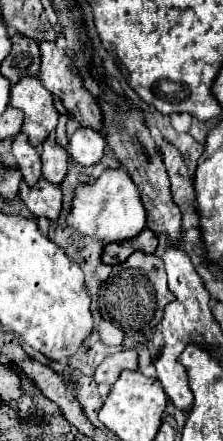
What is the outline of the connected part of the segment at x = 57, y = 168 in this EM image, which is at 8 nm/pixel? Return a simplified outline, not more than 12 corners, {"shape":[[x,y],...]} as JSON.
{"shape":[[52,138],[42,144],[42,170],[62,184],[68,152]]}

